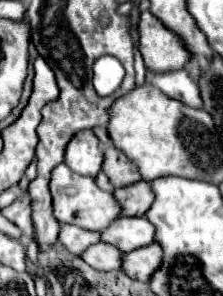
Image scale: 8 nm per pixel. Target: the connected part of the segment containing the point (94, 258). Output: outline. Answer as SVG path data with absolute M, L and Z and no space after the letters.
M96 242L82 252L82 260L96 270L118 270L120 268L120 250L116 246Z

